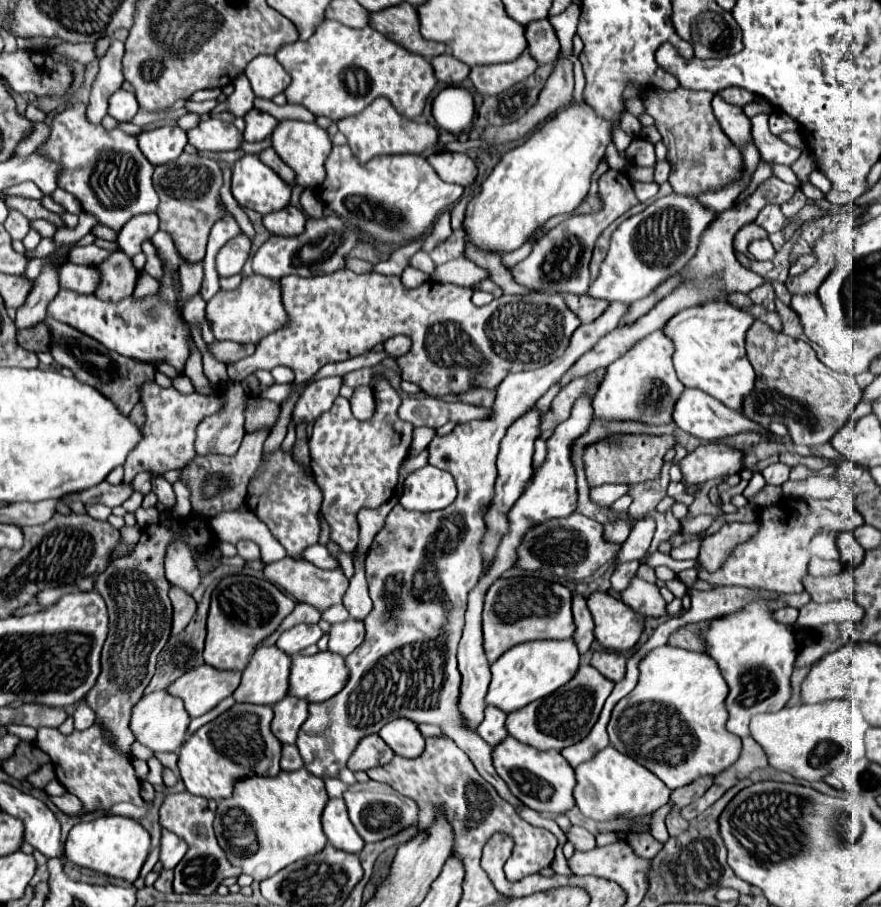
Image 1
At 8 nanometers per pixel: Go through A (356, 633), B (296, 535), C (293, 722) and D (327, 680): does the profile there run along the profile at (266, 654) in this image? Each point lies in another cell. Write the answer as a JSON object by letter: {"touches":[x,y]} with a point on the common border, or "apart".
{"A":"apart","B":"apart","C":{"touches":[280,699]},"D":{"touches":[288,676]}}

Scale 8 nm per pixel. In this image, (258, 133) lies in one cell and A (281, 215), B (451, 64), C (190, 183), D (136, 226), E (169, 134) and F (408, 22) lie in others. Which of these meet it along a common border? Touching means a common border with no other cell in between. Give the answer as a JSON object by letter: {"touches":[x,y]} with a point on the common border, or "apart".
{"A":"apart","B":"apart","C":"apart","D":"apart","E":"apart","F":"apart"}

